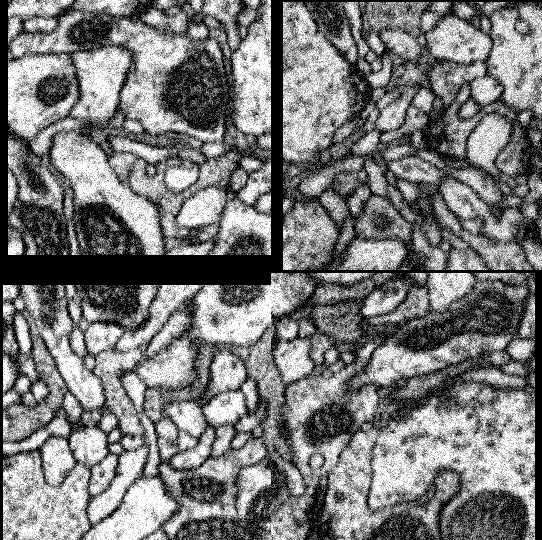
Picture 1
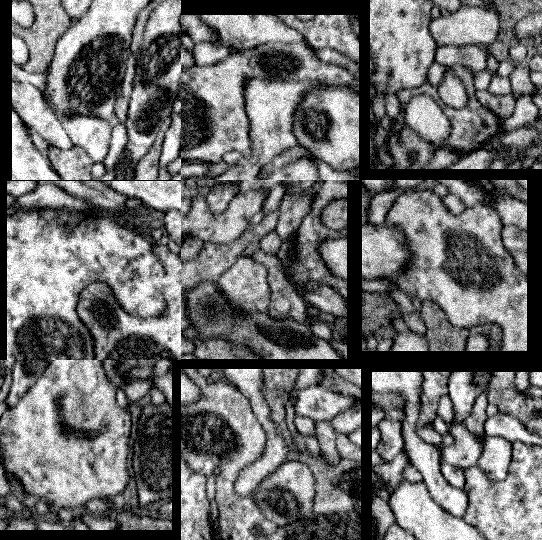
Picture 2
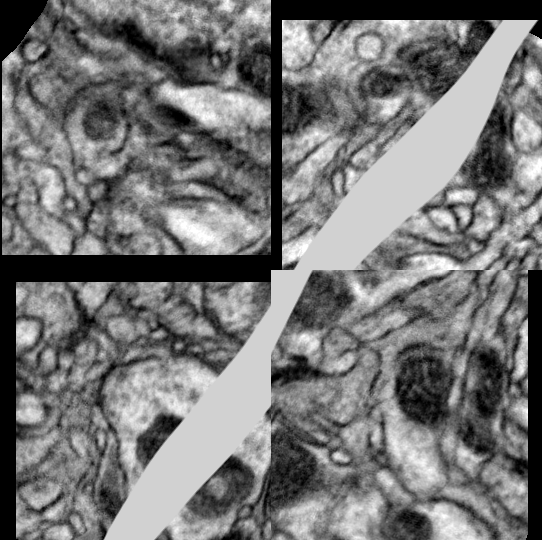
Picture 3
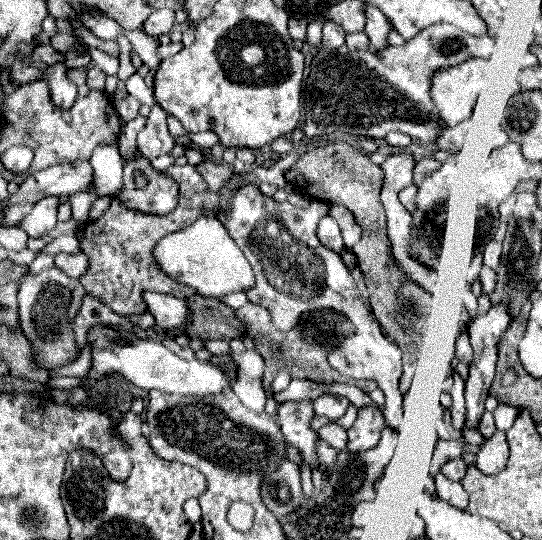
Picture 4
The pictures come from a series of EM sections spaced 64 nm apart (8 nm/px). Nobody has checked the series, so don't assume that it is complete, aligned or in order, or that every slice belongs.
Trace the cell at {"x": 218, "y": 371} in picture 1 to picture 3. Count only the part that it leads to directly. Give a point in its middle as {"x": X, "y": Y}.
{"x": 337, "y": 178}

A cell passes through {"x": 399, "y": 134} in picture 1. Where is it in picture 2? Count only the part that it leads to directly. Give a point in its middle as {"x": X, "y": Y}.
{"x": 503, "y": 107}

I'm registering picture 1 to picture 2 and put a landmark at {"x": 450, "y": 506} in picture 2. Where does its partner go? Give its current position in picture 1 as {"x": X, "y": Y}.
{"x": 104, "y": 510}

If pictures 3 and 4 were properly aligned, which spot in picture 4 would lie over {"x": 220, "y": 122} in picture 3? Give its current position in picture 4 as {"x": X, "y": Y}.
{"x": 158, "y": 355}

